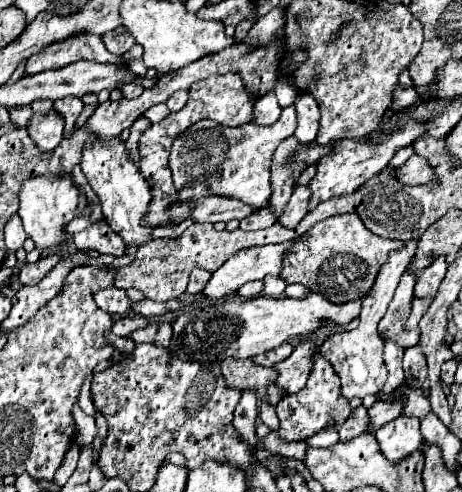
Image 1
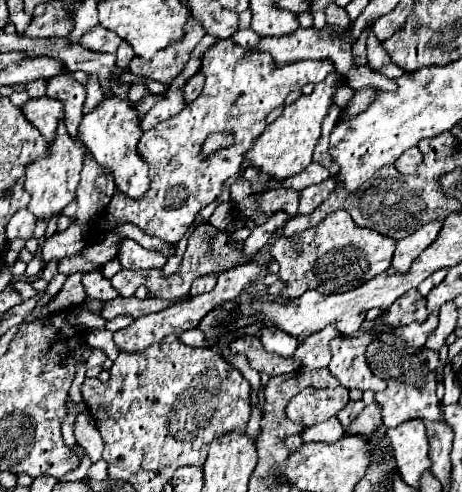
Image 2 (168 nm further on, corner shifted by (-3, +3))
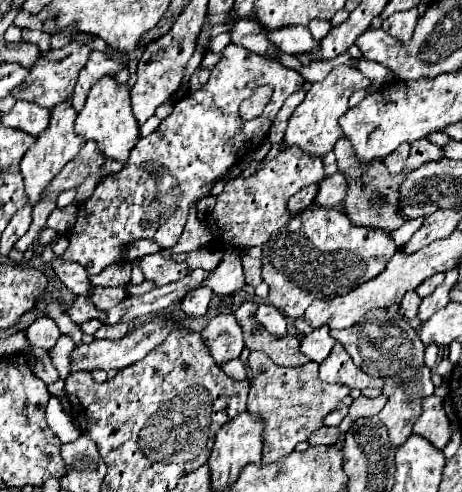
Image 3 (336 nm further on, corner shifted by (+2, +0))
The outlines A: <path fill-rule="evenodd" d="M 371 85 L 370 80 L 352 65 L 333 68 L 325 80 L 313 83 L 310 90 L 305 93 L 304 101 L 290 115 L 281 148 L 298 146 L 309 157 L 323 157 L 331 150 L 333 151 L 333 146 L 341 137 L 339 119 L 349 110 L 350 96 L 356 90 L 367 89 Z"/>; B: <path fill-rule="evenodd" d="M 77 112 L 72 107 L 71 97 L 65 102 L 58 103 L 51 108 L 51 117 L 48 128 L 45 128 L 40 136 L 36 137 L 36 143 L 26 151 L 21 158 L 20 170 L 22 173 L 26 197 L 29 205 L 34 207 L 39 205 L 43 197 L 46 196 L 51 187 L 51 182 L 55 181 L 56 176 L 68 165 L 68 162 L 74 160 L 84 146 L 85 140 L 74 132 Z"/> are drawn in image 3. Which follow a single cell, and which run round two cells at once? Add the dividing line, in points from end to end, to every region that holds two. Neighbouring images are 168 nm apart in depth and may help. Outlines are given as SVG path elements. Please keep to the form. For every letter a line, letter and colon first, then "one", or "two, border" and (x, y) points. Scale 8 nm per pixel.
A: one
B: one

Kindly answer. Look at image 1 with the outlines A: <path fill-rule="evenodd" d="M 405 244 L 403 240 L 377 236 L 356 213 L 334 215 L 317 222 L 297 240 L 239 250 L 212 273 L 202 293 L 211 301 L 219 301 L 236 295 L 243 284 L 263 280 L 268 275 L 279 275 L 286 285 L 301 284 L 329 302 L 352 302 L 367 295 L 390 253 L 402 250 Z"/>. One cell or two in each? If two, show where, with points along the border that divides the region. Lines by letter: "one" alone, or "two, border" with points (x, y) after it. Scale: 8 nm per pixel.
A: two, border (295, 240), (286, 252), (279, 275)

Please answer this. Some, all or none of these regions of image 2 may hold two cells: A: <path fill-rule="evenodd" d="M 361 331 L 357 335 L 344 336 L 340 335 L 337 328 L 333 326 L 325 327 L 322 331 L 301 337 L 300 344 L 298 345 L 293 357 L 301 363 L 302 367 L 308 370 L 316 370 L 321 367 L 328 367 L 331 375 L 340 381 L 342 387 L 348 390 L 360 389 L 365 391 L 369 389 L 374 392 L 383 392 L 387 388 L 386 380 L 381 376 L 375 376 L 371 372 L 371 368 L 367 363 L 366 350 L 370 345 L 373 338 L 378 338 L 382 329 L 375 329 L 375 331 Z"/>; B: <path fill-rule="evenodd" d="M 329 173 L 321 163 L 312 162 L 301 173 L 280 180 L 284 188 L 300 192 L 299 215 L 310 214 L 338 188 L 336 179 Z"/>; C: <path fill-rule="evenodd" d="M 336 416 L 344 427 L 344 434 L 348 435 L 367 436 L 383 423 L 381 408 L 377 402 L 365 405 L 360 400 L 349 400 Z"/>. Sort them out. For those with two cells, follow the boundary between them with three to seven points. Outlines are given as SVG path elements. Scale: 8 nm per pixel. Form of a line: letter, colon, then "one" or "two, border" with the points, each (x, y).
A: two, border (340, 335), (329, 343), (331, 357), (328, 366)
B: two, border (329, 175), (323, 181), (307, 186), (299, 191)
C: two, border (366, 405), (356, 417), (344, 427)

